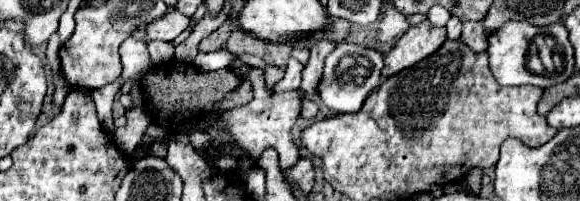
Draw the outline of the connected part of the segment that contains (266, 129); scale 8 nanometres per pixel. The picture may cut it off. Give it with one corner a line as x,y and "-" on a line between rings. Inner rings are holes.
251,68
249,70
249,82
253,84
253,94
255,94
253,100
249,104
237,106
237,108
225,112
223,116
219,116
217,124
227,126
231,136
235,138
235,142
249,154
249,158
241,160
241,172
247,172
253,166
253,162
257,160
257,156
265,148
273,146
279,152
279,166
281,166
281,172
285,174
301,158
301,150
299,150
299,146
295,144
295,140
291,136
291,128
293,128
293,124
295,124
295,120
301,112
303,96
301,96
299,90
285,92
285,94
279,94
279,96
269,96
265,86
263,86
263,70
261,68

